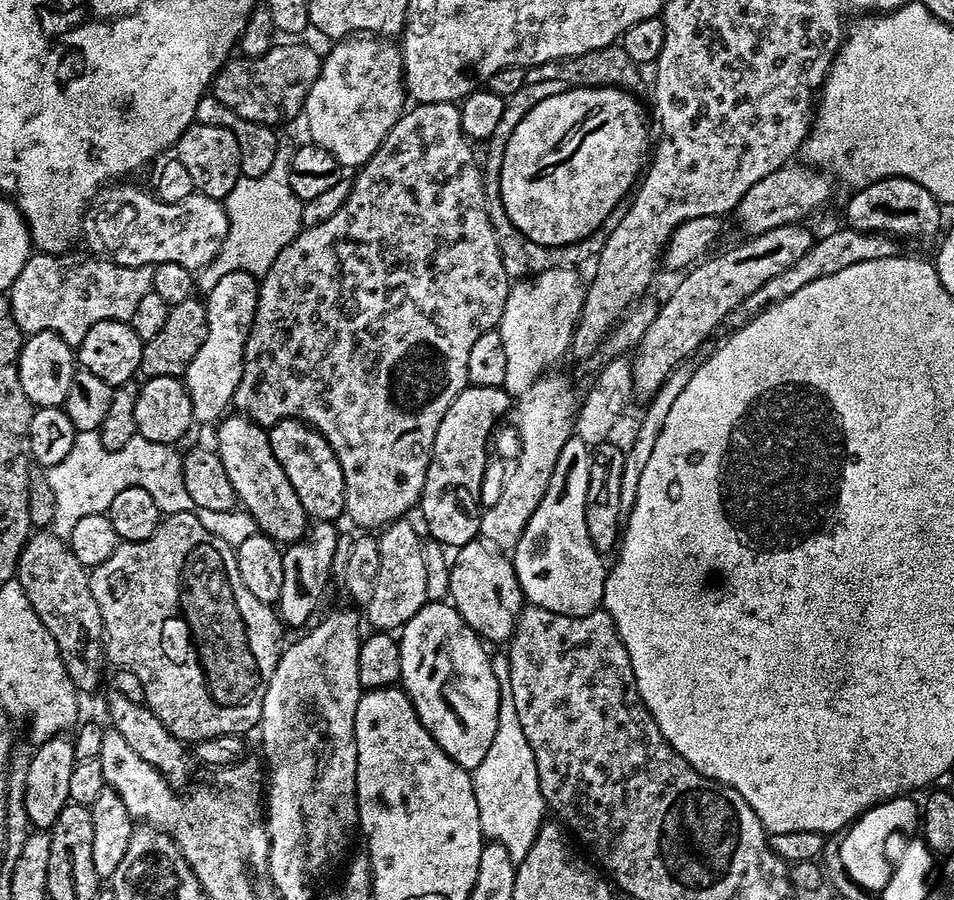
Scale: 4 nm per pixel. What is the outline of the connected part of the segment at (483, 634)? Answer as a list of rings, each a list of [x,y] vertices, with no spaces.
[[[483,538],[463,544],[455,556],[454,567],[448,574],[448,596],[451,603],[481,640],[511,640],[512,631],[516,628],[516,619],[526,607],[526,592],[515,563],[509,557],[507,560],[504,557],[507,555],[495,544]]]

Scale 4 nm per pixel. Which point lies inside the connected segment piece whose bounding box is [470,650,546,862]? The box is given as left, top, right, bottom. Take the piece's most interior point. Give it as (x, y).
(511, 806)

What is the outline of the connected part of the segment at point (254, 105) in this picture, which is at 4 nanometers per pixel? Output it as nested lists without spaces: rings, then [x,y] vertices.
[[[300,42],[289,43],[292,44],[289,48],[273,46],[264,56],[256,59],[225,60],[212,80],[211,95],[216,96],[222,106],[230,106],[234,114],[255,124],[276,126],[279,125],[279,120],[288,120],[291,116],[299,117],[310,86],[314,86],[318,78],[322,60],[310,49],[296,43]]]

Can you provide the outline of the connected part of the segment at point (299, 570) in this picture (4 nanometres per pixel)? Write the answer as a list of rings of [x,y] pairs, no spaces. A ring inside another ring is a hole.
[[[332,522],[313,523],[306,533],[307,538],[283,549],[284,569],[278,615],[285,625],[307,625],[317,615],[316,607],[319,606],[320,595],[328,584],[328,575],[332,572],[332,559],[336,556],[336,527]]]

